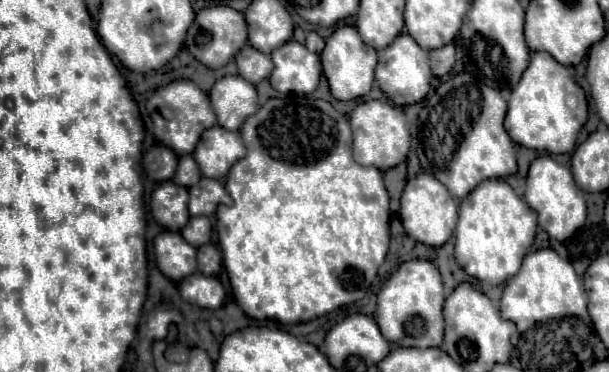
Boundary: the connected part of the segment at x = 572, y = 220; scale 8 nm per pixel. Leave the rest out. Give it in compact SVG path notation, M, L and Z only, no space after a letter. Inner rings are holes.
M542 155L542 157L532 161L532 165L530 165L530 181L526 177L524 199L538 213L538 225L550 237L554 237L558 241L566 241L568 237L572 237L586 221L584 193L574 183L570 169L560 165L560 163L556 163L548 155Z

